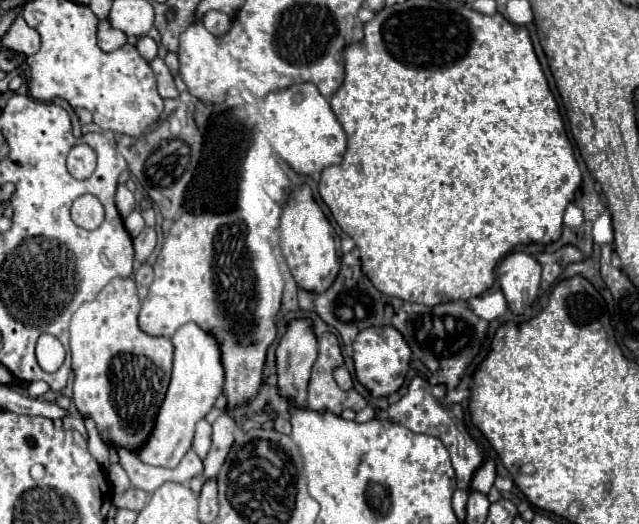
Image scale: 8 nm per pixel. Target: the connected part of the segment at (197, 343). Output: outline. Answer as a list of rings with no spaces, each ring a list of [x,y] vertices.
[[[186,323],[174,333],[172,343],[174,343],[174,367],[170,385],[160,405],[148,441],[136,451],[136,455],[144,463],[170,469],[180,463],[186,451],[190,451],[194,439],[194,425],[212,409],[214,399],[222,393],[224,385],[224,369],[220,363],[220,353],[214,337],[210,337],[194,323]]]

